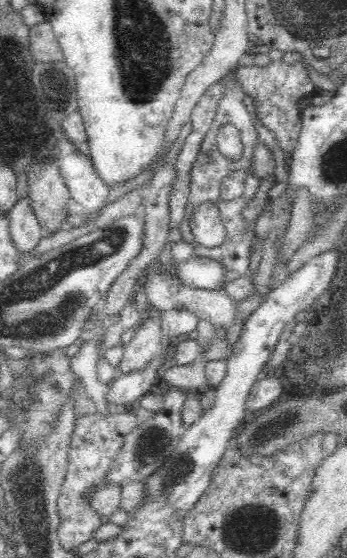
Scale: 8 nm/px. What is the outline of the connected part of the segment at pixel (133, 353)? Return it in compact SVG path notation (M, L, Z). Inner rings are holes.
M151 307L147 313L148 319L124 345L121 362L115 366L115 375L142 370L155 358L164 354L162 341L162 312Z

